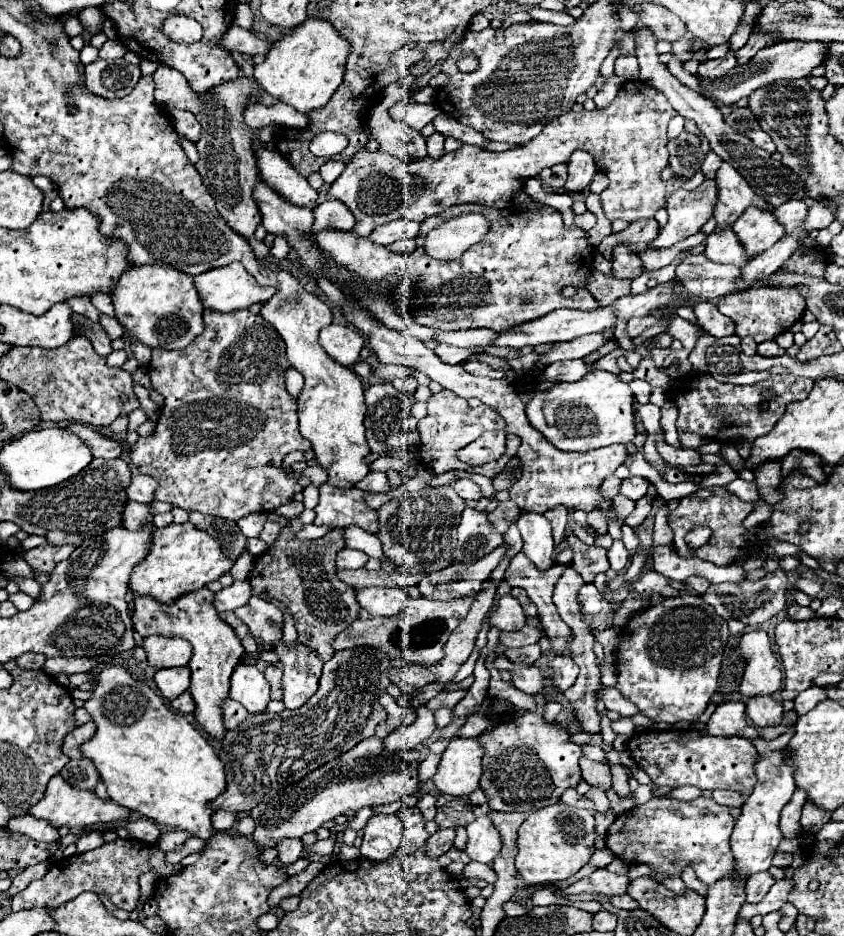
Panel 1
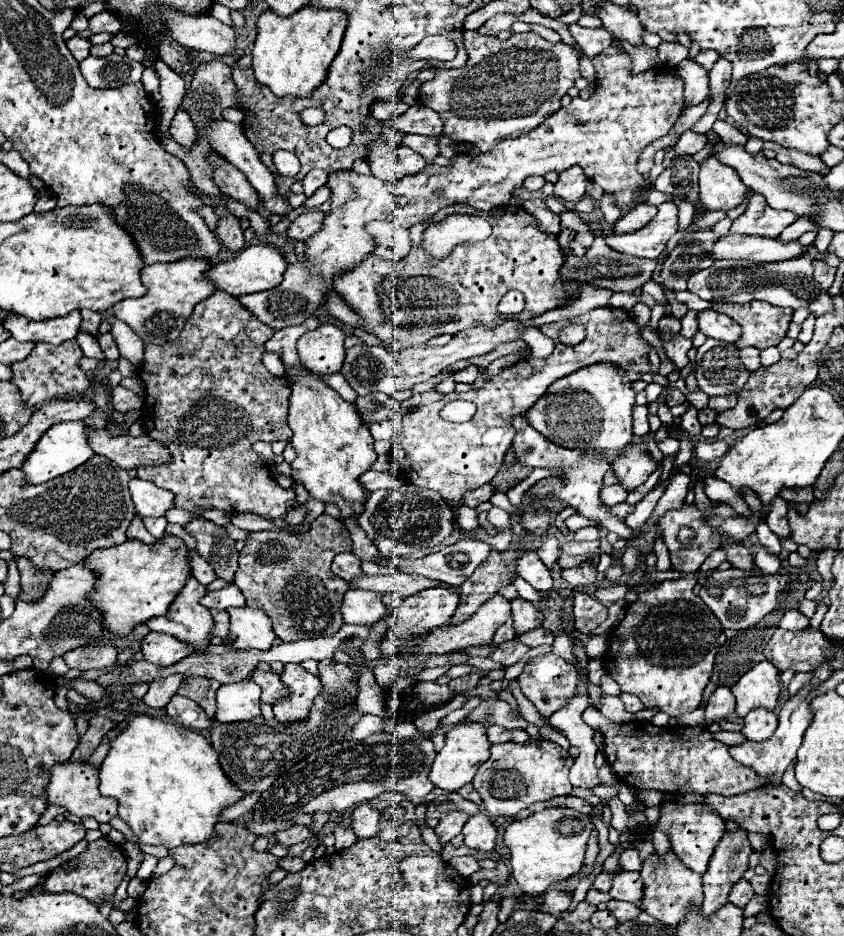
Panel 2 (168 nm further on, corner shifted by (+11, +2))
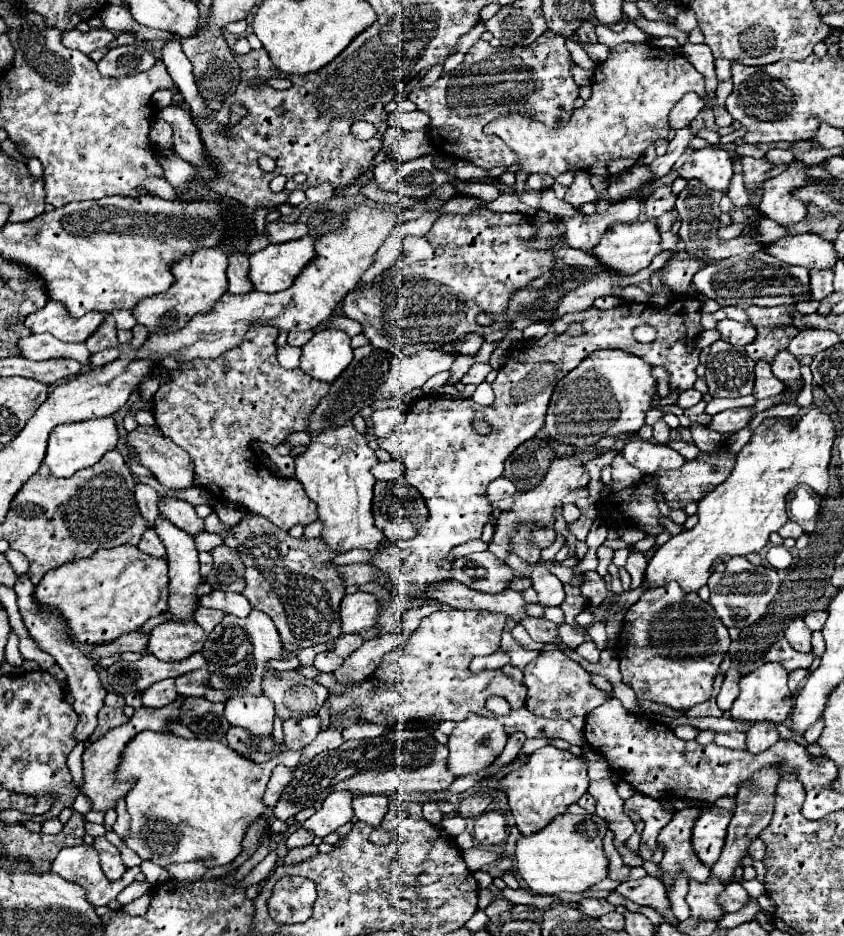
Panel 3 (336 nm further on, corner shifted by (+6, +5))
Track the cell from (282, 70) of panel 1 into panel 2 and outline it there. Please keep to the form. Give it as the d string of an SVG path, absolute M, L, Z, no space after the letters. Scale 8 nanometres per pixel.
M303 6L299 12L281 18L271 10L263 12L257 20L257 40L253 46L253 74L261 86L267 86L275 96L307 98L319 84L325 82L329 66L339 52L347 16L335 10L319 10Z

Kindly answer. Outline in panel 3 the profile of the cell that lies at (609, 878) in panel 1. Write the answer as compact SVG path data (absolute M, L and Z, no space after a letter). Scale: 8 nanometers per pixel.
M642 877L638 881L624 881L616 893L624 895L626 899L638 903L638 905L646 905L652 907L656 911L664 911L670 907L668 901L668 891L664 889L664 883L654 879L654 877Z

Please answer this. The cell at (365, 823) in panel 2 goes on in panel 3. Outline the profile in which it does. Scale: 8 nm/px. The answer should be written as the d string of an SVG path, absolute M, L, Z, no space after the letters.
M364 795L364 797L354 797L352 809L354 809L354 815L356 815L360 821L378 827L380 821L382 821L382 817L386 815L388 799L386 799L384 795Z

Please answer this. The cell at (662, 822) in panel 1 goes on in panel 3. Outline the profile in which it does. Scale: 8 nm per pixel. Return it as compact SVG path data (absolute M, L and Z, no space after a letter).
M704 807L700 811L700 817L696 819L696 825L692 829L692 845L706 867L712 867L718 861L730 819L732 811L726 809Z

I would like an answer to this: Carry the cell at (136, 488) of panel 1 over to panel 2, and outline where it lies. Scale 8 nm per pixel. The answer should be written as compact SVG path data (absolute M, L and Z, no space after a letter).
M131 478L129 492L139 516L163 516L169 508L173 508L173 492L159 488L153 482Z

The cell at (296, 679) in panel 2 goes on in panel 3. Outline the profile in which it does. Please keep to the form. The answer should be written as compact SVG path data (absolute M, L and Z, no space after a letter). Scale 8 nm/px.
M304 717L300 721L286 719L284 721L284 743L290 751L298 751L312 743L320 731L320 719L318 717Z

